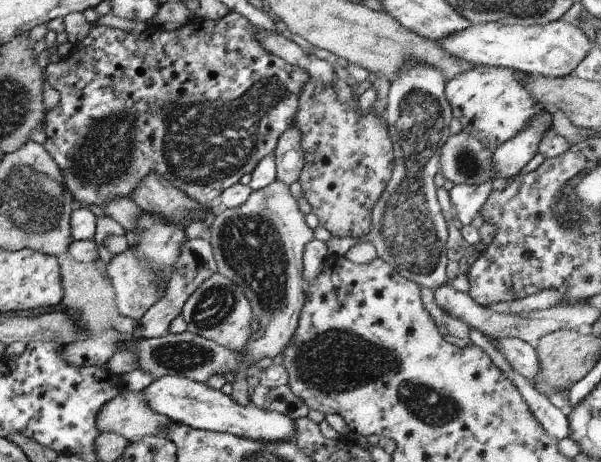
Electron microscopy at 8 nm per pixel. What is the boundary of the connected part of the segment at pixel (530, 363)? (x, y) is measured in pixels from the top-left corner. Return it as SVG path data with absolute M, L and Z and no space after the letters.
M502 337L491 342L510 363L515 373L522 374L528 380L537 375L539 361L534 345L514 337Z

